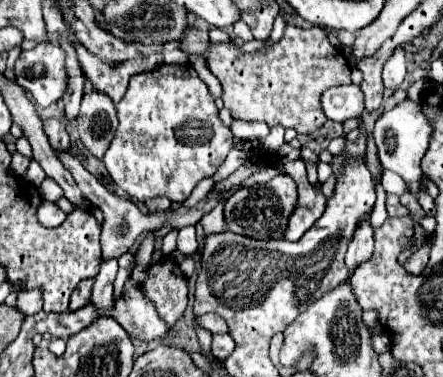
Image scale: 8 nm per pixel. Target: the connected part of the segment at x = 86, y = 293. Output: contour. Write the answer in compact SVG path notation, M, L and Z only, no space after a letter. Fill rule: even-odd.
M94 279L80 281L80 285L74 289L74 293L70 297L70 311L76 311L76 309L80 309L80 307L84 307L84 305L90 303L92 285L94 285Z

